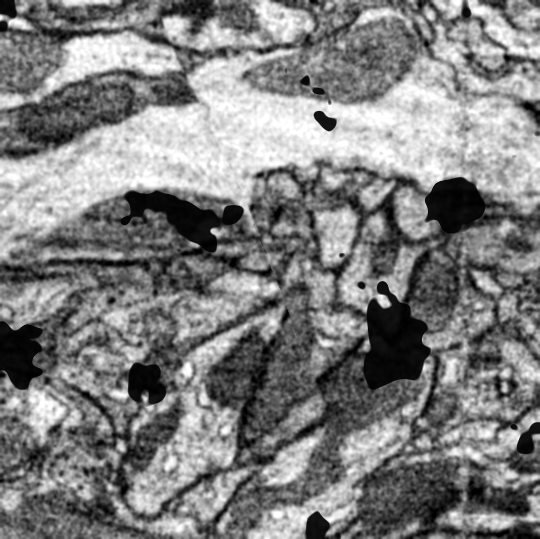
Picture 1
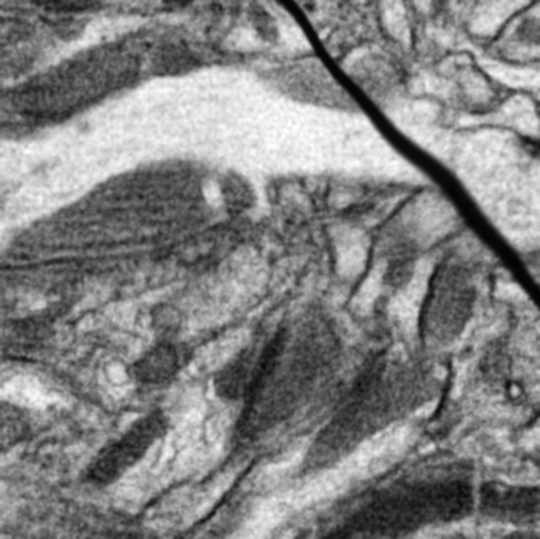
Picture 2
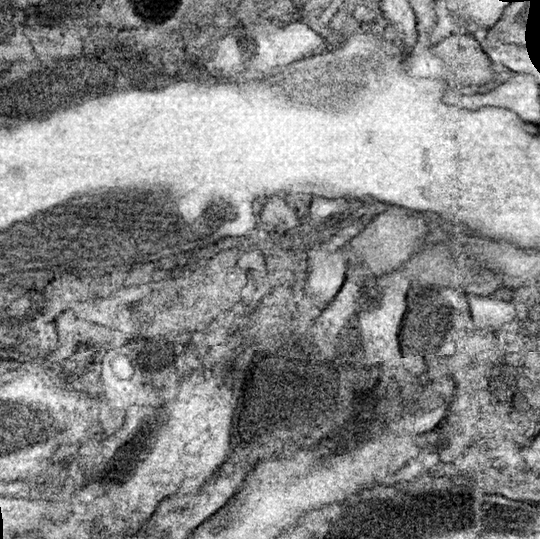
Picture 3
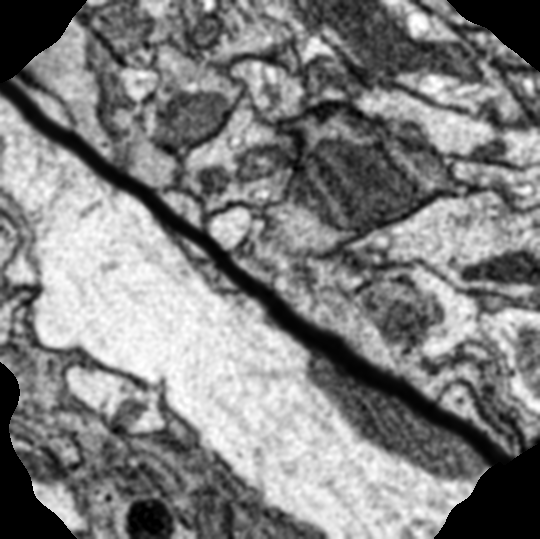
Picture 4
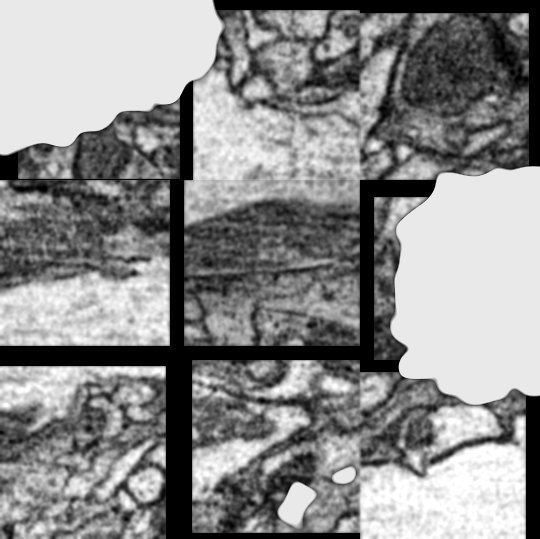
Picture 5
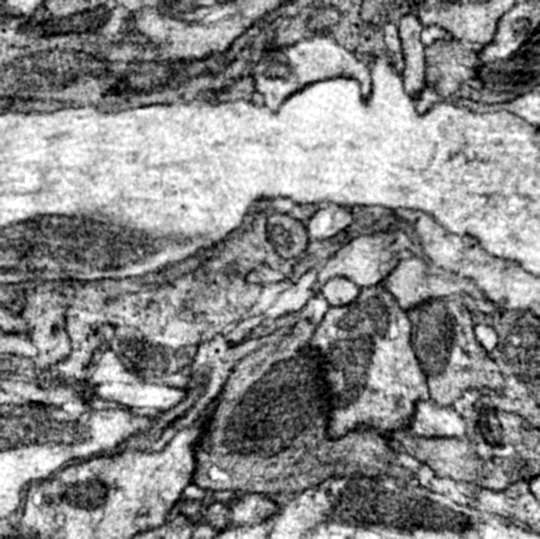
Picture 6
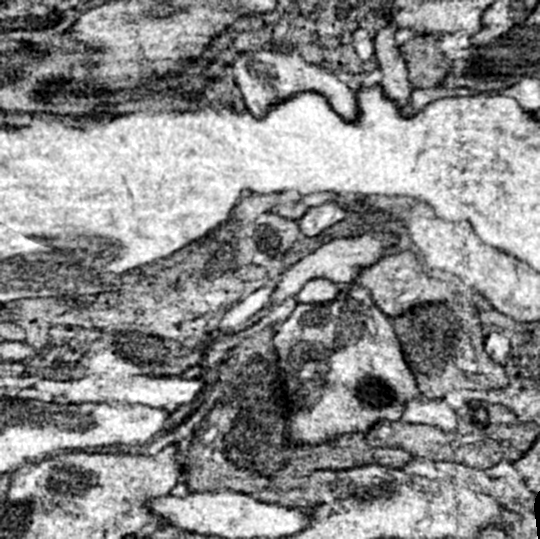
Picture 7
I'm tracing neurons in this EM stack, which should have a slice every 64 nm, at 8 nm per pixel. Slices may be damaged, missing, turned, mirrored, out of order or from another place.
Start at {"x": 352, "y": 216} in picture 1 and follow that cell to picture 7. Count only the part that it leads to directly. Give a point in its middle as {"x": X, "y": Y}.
{"x": 316, "y": 291}

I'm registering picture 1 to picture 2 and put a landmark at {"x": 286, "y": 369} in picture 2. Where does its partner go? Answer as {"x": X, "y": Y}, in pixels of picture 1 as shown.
{"x": 273, "y": 388}

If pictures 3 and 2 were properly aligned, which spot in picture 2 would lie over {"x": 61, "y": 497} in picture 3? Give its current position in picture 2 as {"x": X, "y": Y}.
{"x": 40, "y": 494}

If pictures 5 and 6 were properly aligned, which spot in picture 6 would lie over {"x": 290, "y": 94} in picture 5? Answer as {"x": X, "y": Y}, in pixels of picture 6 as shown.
{"x": 463, "y": 92}

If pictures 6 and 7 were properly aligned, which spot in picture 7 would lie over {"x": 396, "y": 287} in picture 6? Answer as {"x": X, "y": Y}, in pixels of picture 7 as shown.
{"x": 384, "y": 281}

